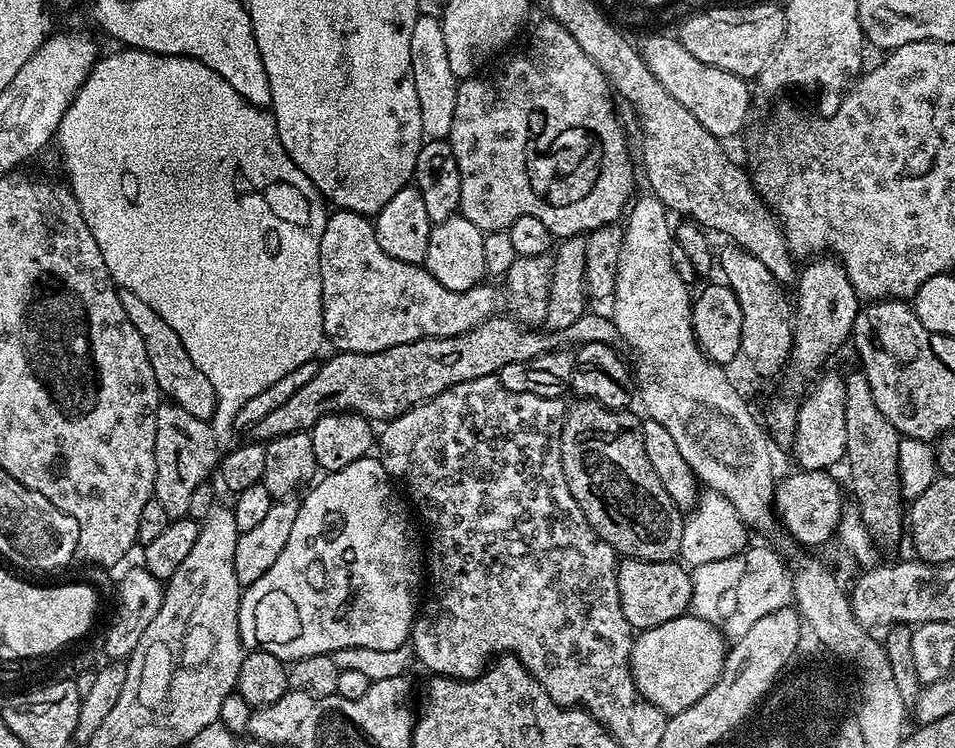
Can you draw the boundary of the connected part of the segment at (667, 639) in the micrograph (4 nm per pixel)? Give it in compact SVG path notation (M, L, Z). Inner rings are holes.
M685 614L662 622L662 626L645 628L633 639L632 677L651 704L666 714L681 712L694 706L718 682L725 655L726 638L720 629L702 618Z

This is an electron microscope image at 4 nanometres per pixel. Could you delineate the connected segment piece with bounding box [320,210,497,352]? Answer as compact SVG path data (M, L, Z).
M336 210L329 215L326 222L326 230L322 230L320 273L322 274L322 322L324 323L324 335L327 343L329 345L333 344L333 349L336 352L381 352L382 350L390 350L394 346L409 344L415 340L427 340L430 336L457 336L463 332L474 330L474 326L486 322L497 311L496 292L488 285L488 282L478 283L470 290L462 290L461 292L458 290L446 290L446 286L442 286L442 282L438 282L430 275L427 268L419 264L403 264L394 258L390 258L390 254L386 254L382 250L382 246L378 246L378 238L376 237L373 221L357 212Z

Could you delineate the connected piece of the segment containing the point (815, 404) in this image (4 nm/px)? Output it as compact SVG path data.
M838 374L838 376L824 376L821 375L819 379L815 381L816 389L813 390L812 393L809 394L808 397L803 397L802 403L800 405L800 409L798 410L798 422L796 423L796 433L794 434L794 438L792 439L790 445L790 451L796 455L796 460L801 469L806 472L823 472L825 470L835 469L835 464L845 459L844 451L846 450L846 390L844 389L844 376Z

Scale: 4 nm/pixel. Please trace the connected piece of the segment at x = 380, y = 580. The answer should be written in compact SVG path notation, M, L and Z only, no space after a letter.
M369 454L358 458L358 462L350 462L350 466L342 466L342 470L321 475L303 493L298 518L294 518L294 527L290 530L290 539L287 540L286 546L282 546L282 554L278 554L274 566L270 566L270 570L266 570L262 578L258 578L243 589L238 610L238 630L240 631L240 643L245 649L274 654L274 658L291 662L310 658L314 654L331 654L343 648L398 650L409 643L412 624L418 615L416 591L420 588L420 576L422 580L422 548L421 545L420 548L416 545L416 536L412 533L408 512L400 505L400 500L396 497L396 492L392 487L394 487L394 481L384 469L383 462L375 455Z

